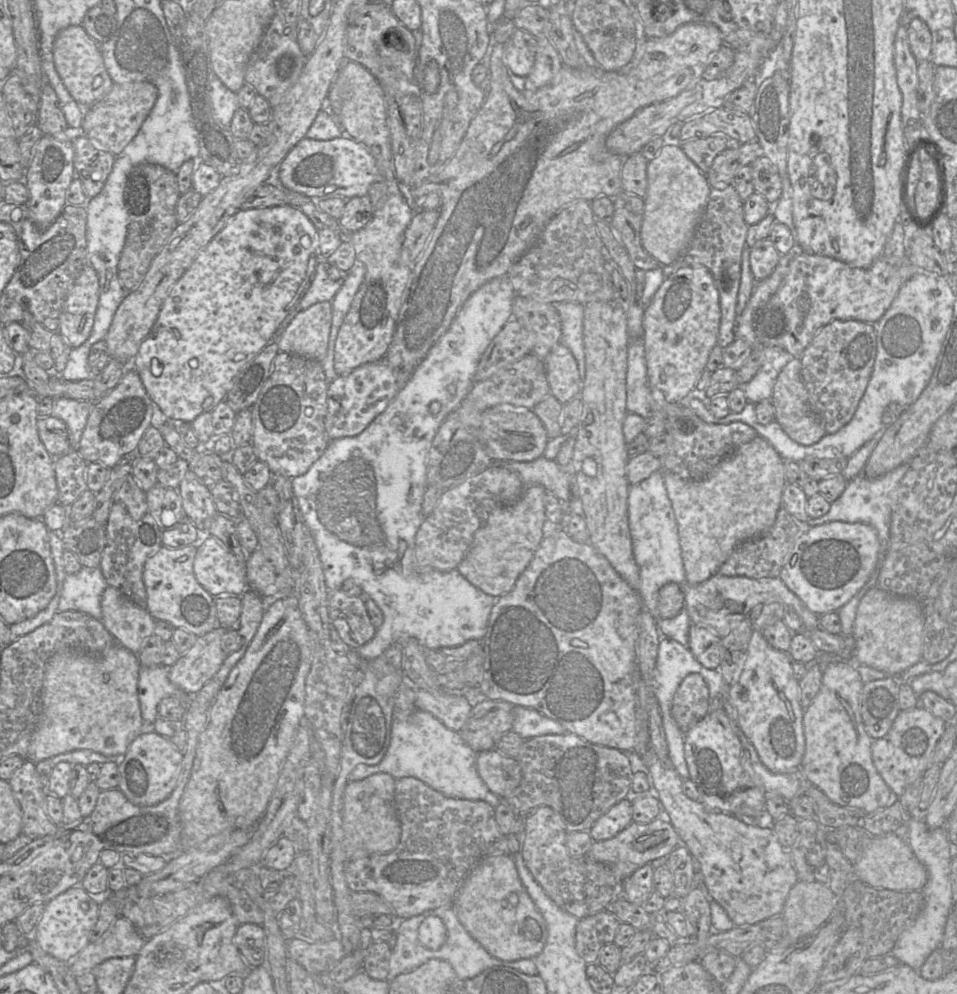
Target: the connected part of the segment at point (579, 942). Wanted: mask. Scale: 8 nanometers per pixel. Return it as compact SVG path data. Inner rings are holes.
M602 910L579 919L576 927L576 951L587 963L598 961L600 950L614 941L621 922L612 913Z

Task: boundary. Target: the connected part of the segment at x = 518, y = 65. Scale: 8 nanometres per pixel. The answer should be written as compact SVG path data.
M516 28L504 44L504 63L512 74L526 77L534 66L536 49L537 38Z

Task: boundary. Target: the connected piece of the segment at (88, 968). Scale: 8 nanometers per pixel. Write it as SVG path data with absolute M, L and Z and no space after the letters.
M124 916L116 918L111 927L95 942L89 942L72 961L66 962L76 978L91 972L98 964L114 957L134 957L146 939Z

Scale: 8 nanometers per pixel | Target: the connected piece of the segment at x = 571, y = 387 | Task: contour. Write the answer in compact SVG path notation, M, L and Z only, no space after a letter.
M563 343L554 346L544 362L551 395L563 405L580 396L582 383L577 362Z

